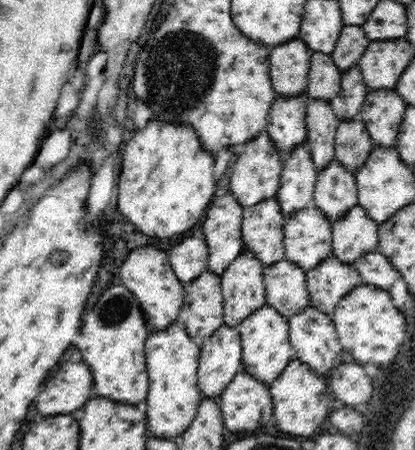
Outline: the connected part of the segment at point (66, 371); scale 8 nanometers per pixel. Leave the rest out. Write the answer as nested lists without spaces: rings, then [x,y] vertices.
[[[80,359],[76,363],[64,362],[58,369],[58,373],[42,388],[42,393],[36,401],[38,413],[46,416],[72,413],[72,411],[86,405],[86,402],[93,395],[93,387],[94,372],[92,372],[92,368],[88,367],[88,363],[84,359]]]

